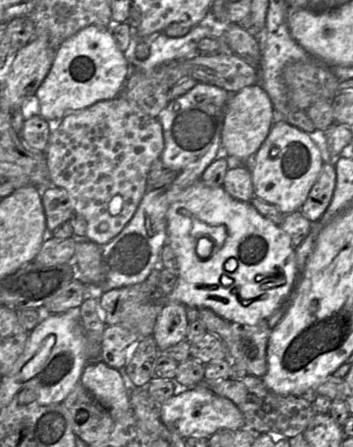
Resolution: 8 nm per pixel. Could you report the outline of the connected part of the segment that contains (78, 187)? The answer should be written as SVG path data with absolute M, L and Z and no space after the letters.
M119 95L68 114L58 123L51 125L45 149L50 183L65 189L72 199L74 212L85 218L85 239L104 246L123 230L147 192L150 166L154 160L160 158L163 149L163 131L157 118L143 112L131 99Z

